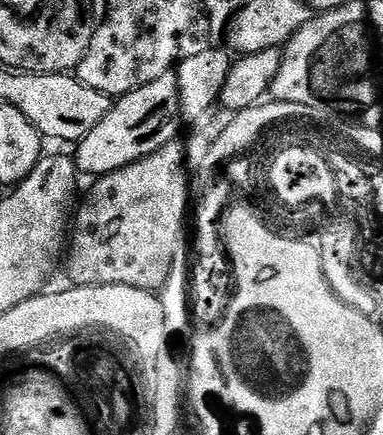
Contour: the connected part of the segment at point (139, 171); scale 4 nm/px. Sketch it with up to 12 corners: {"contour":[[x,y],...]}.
{"contour":[[182,141],[104,174],[65,254],[77,286],[162,291],[193,174]]}

